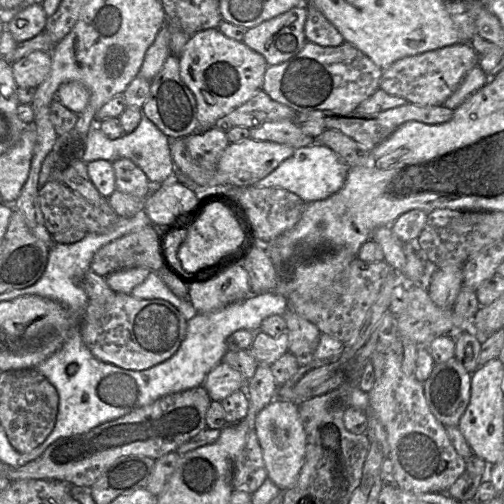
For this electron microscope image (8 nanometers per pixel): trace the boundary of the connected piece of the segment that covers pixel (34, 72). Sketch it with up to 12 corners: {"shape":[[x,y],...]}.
{"shape":[[30,52],[11,64],[18,87],[37,88],[51,52]]}

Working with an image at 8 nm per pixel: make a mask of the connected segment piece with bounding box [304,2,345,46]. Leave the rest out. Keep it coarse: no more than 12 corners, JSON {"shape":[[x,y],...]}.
{"shape":[[313,4],[305,37],[320,46],[339,46],[341,33]]}

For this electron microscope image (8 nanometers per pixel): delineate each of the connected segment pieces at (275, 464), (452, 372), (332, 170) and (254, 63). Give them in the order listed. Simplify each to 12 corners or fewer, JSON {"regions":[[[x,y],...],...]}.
{"regions":[[[274,399],[252,428],[267,478],[281,492],[298,479],[306,434],[298,406]],[[453,357],[423,384],[432,414],[457,426],[470,400],[471,374]],[[315,142],[296,149],[254,184],[305,203],[344,185],[349,167]],[[219,28],[192,35],[180,75],[199,131],[263,87],[268,64]]]}

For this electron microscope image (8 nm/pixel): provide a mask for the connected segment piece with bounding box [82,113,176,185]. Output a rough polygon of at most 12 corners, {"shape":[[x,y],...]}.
{"shape":[[143,113],[117,139],[96,124],[82,161],[134,162],[152,185],[174,179],[169,138]]}

